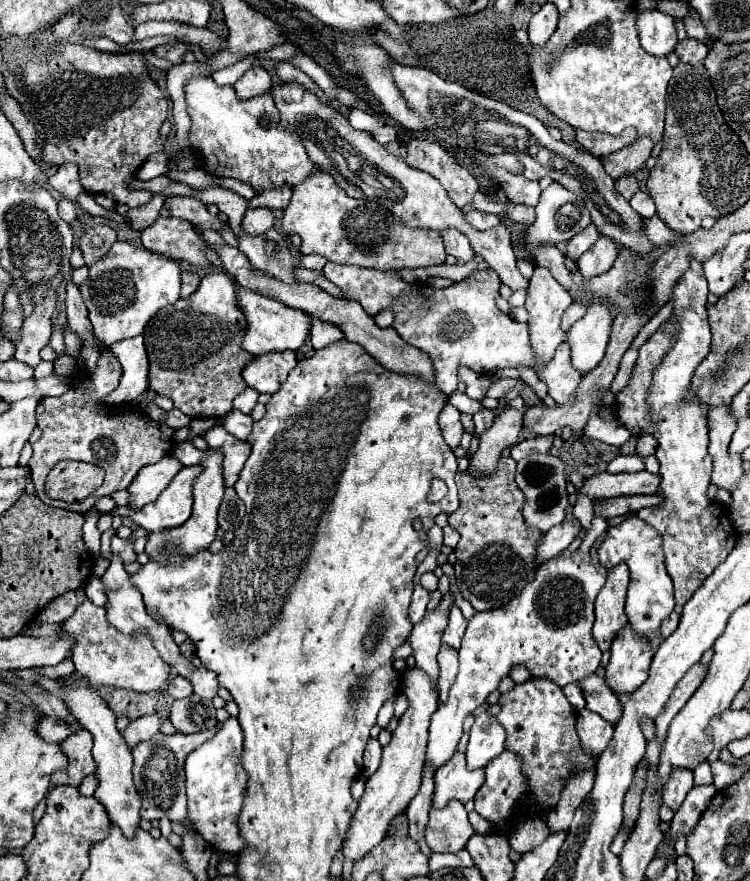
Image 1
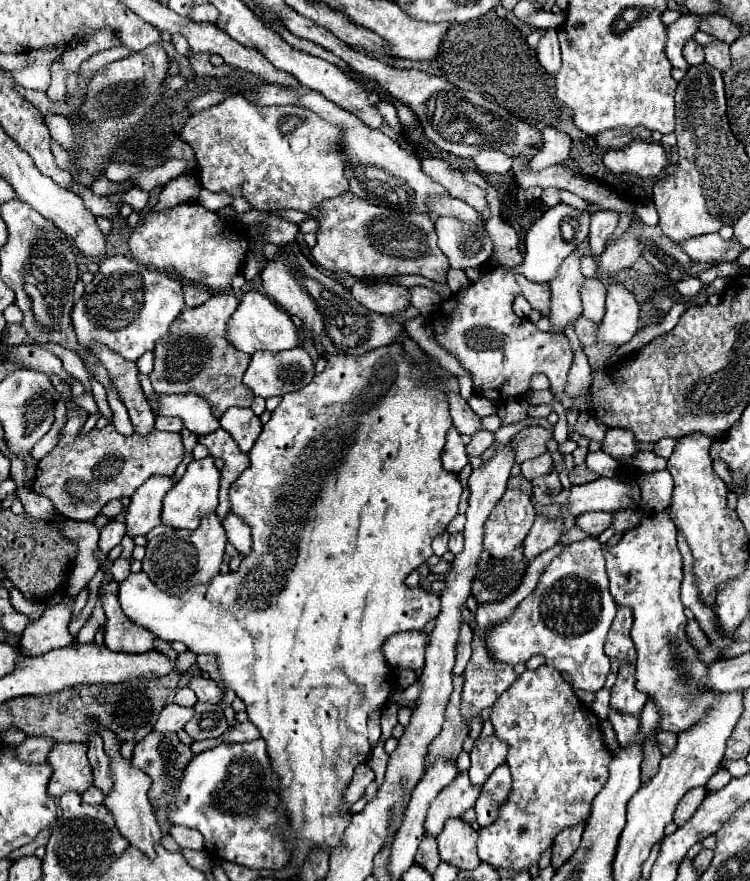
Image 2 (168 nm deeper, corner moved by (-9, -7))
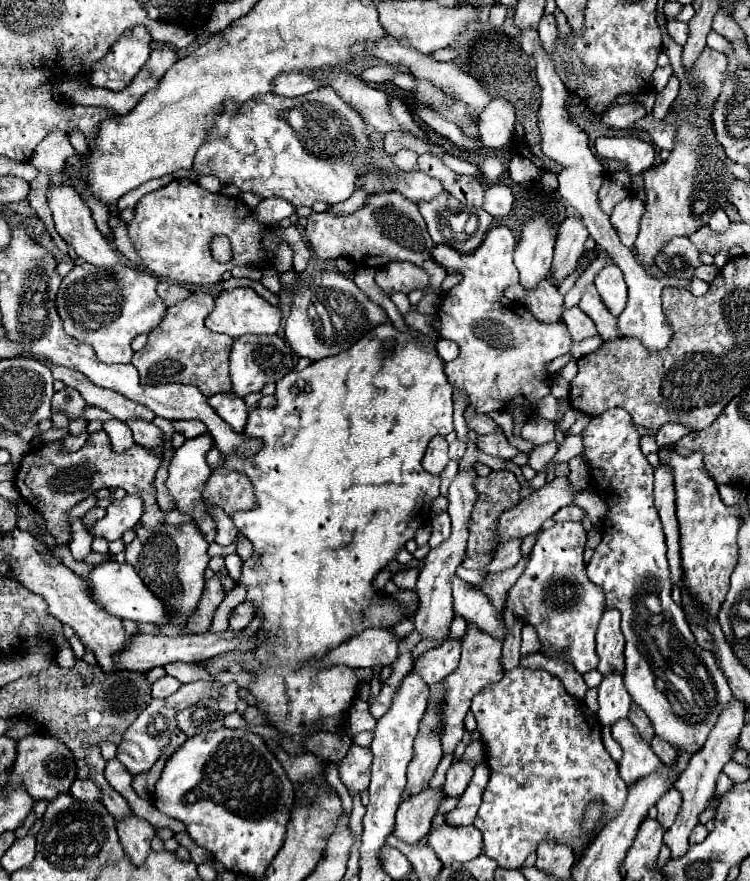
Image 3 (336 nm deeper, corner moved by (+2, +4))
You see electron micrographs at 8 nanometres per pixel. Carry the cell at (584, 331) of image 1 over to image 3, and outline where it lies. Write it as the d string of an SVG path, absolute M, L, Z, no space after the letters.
M616 264L604 266L596 274L594 284L596 284L600 298L606 304L608 312L612 312L612 316L620 316L620 312L626 306L626 282L622 278L620 268Z

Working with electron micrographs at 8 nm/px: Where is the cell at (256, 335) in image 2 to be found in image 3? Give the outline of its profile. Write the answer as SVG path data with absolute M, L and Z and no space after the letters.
M232 288L232 290L224 290L216 298L216 308L206 318L206 326L212 332L220 332L220 334L228 334L232 338L240 338L244 334L256 334L256 336L276 334L278 328L280 328L280 320L282 320L280 308L266 302L252 288Z

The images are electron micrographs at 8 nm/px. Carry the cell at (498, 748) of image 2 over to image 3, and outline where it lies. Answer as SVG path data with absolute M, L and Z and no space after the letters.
M458 760L458 762L452 762L448 774L446 774L446 782L444 782L444 792L448 796L456 796L460 798L466 790L466 786L470 784L470 778L472 778L472 772L474 772L474 766L466 760Z

